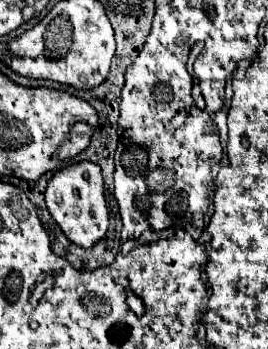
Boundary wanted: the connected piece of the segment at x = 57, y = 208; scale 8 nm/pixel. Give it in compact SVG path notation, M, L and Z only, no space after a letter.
M81 161L77 165L59 169L49 179L49 185L45 191L45 203L47 203L51 217L55 219L55 223L61 227L63 235L71 243L75 243L83 249L91 249L105 237L107 227L109 227L109 209L105 203L103 175L95 163Z

